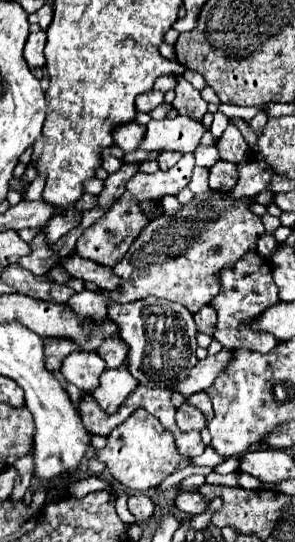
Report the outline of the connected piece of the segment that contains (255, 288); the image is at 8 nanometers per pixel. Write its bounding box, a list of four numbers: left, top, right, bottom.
[211,252,279,354]

